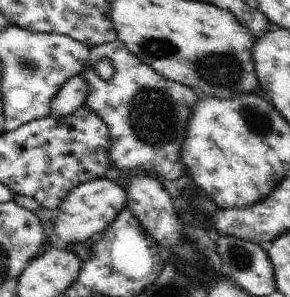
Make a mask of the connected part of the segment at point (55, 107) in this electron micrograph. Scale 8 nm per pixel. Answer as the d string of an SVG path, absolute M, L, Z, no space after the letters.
M82 74L70 77L51 101L49 115L53 117L67 117L77 109L84 107L89 95L89 85Z

